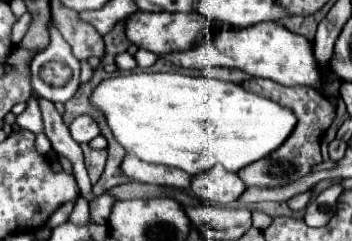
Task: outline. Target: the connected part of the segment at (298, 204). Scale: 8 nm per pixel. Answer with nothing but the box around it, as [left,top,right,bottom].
[288,190,312,210]

